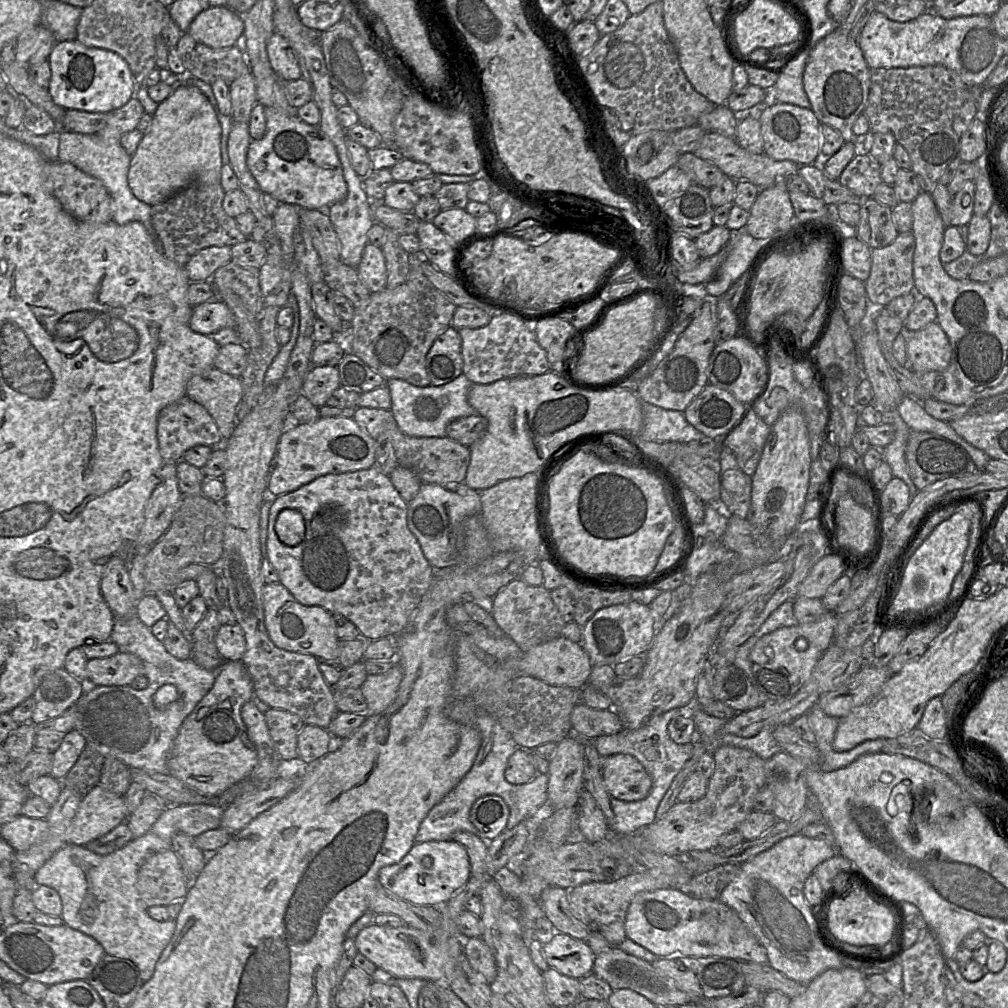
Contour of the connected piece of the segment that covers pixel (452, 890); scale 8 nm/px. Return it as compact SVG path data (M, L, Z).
M453 840L427 841L415 843L398 863L382 867L378 883L413 904L440 906L461 890L470 876L468 854L461 844Z

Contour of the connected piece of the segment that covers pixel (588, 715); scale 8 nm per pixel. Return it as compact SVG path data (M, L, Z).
M577 704L571 713L572 730L578 735L594 739L602 735L614 735L624 730L620 715L613 709L602 710Z

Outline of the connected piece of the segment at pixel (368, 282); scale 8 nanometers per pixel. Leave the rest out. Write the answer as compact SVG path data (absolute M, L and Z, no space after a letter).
M368 242L356 270L371 293L379 292L386 288L387 269L382 248Z

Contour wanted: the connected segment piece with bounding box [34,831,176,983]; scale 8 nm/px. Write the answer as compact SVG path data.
M152 831L108 855L96 854L83 845L65 844L35 873L34 880L36 884L52 887L59 893L63 924L93 937L102 945L106 954L133 961L144 983L152 978L156 963L175 932L176 921L157 921L149 916L148 907L137 890L137 877L140 867L150 855L170 848L171 841L161 839Z

